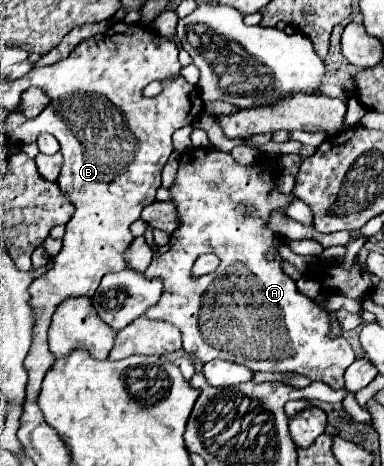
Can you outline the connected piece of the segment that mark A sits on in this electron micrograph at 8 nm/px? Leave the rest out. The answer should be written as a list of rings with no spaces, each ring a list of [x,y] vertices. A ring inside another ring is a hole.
[[[191,148],[191,150],[187,150],[185,154],[181,154],[181,158],[179,158],[179,170],[177,170],[175,182],[173,182],[173,186],[169,188],[169,192],[171,192],[171,196],[173,196],[171,200],[173,200],[173,204],[175,204],[175,208],[177,208],[179,226],[177,226],[177,230],[171,234],[169,250],[167,250],[165,254],[161,254],[159,258],[155,258],[155,260],[149,264],[149,268],[145,270],[145,274],[147,274],[149,278],[163,278],[165,290],[163,290],[163,296],[161,296],[159,304],[153,306],[153,308],[149,308],[149,310],[145,312],[145,316],[151,318],[151,320],[169,322],[169,324],[173,324],[175,328],[179,328],[181,338],[183,338],[183,352],[187,352],[189,356],[193,356],[193,358],[197,358],[197,360],[201,360],[201,362],[207,362],[207,360],[213,360],[213,358],[221,358],[221,360],[229,360],[229,362],[235,360],[235,364],[243,364],[243,366],[251,368],[253,372],[255,372],[255,370],[259,370],[259,372],[293,372],[293,374],[303,374],[303,376],[307,376],[307,378],[311,378],[311,380],[327,382],[327,384],[333,386],[333,388],[343,388],[343,372],[345,372],[347,366],[355,360],[355,352],[353,352],[351,344],[349,344],[343,336],[333,338],[333,340],[327,336],[327,332],[329,332],[329,318],[327,318],[327,312],[323,312],[311,298],[303,296],[303,294],[297,290],[295,280],[283,272],[283,266],[281,266],[281,264],[283,264],[283,258],[279,256],[279,248],[281,248],[287,240],[285,240],[283,234],[279,234],[279,232],[275,232],[275,230],[269,228],[269,214],[271,214],[273,210],[279,210],[281,214],[285,214],[285,208],[287,208],[293,200],[297,200],[293,194],[283,194],[283,192],[279,192],[277,178],[279,178],[279,162],[273,160],[273,158],[261,158],[261,160],[257,160],[257,162],[251,164],[251,166],[241,166],[239,162],[233,160],[231,154],[219,152],[219,150],[213,150],[213,148]],[[239,206],[251,206],[251,208],[253,208],[253,214],[241,212]],[[201,254],[215,254],[215,256],[219,256],[221,264],[219,264],[219,268],[217,268],[215,272],[195,278],[195,276],[191,274],[191,268],[193,268],[195,258],[201,256]]]

